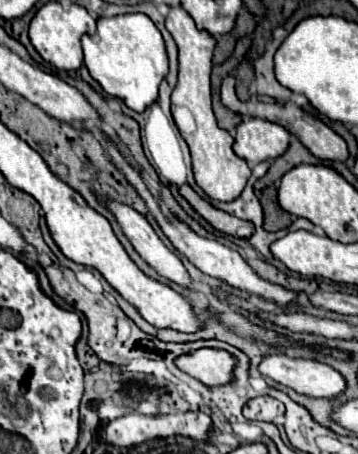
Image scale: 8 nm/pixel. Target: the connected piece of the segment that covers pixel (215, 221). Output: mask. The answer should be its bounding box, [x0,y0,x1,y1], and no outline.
[178,185,254,239]

